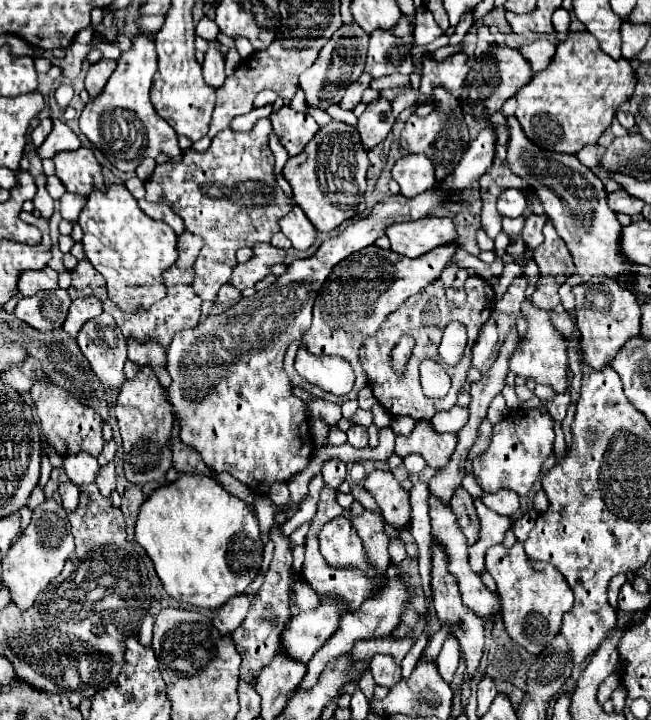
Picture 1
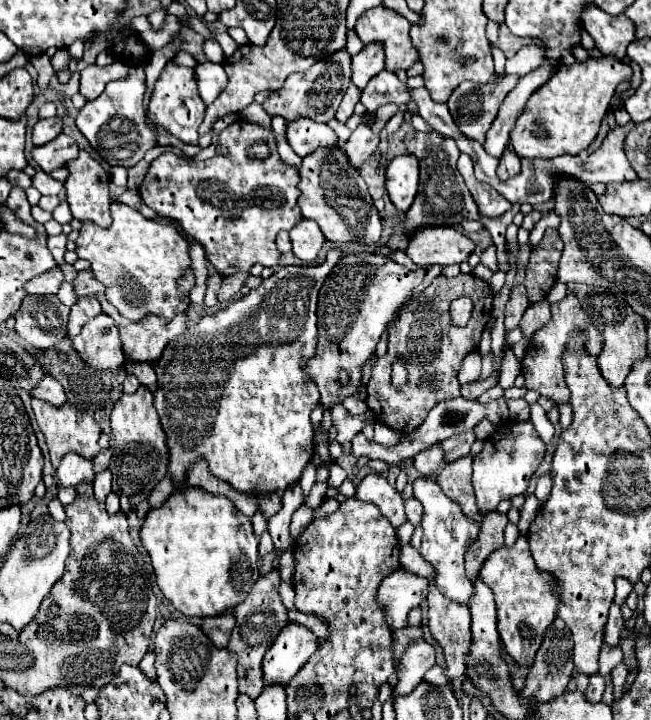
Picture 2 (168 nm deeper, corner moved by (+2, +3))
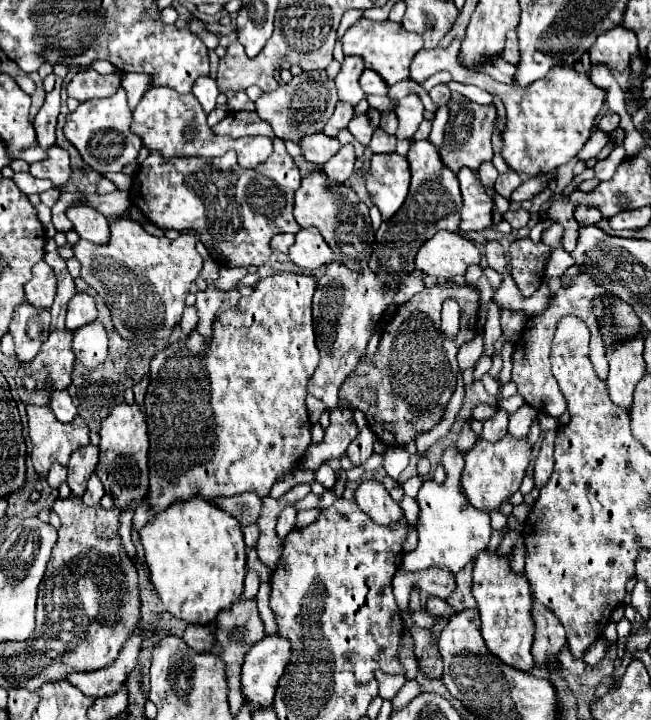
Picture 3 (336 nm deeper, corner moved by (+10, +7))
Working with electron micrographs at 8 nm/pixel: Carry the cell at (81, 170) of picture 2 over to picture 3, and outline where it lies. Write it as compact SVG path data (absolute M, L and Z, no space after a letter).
M84 200L72 204L66 210L66 216L74 224L74 230L80 234L80 238L90 240L94 244L106 244L108 242L108 238L110 238L108 220L98 210L88 206Z

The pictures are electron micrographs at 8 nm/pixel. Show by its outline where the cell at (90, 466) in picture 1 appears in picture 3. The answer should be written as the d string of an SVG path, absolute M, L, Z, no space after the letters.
M52 464L48 476L46 476L48 484L52 488L58 488L62 482L66 482L66 466L60 466L60 464Z

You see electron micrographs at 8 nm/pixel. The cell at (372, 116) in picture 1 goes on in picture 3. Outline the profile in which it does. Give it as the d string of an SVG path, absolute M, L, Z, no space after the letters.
M344 144L338 154L334 154L330 158L330 162L326 162L322 168L328 174L330 180L338 180L338 182L346 182L354 170L354 162L356 162L356 154L354 154L354 146L352 144Z

